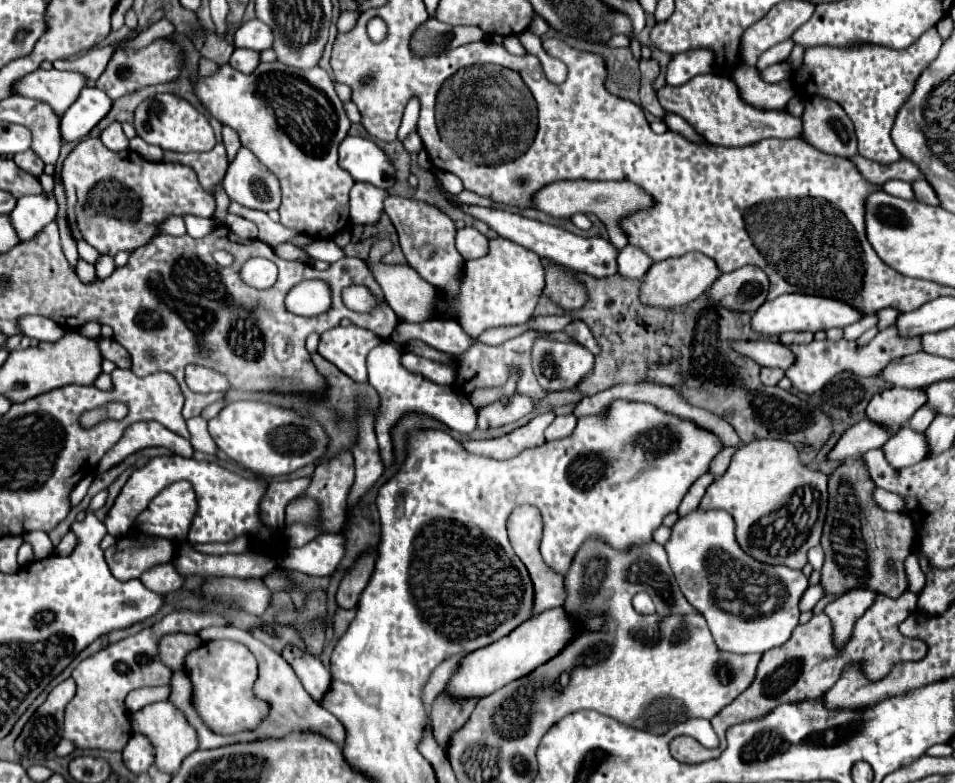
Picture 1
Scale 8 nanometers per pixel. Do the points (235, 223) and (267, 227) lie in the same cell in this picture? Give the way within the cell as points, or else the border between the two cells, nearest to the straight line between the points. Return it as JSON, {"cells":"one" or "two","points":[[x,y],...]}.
{"cells":"two","points":[[229,213],[246,217],[248,220],[255,222],[256,226],[258,226],[259,228],[258,239]]}

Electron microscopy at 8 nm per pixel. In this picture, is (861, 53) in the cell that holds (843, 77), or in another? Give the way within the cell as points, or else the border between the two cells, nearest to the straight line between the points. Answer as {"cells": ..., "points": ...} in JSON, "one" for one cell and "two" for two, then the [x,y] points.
{"cells":"one","points":[[847,60]]}

